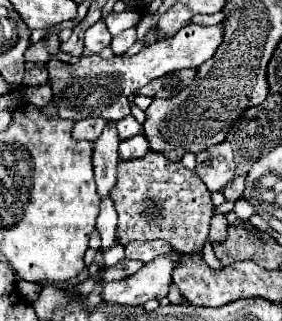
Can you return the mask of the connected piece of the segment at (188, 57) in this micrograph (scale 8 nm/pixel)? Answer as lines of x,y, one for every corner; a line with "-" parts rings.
185,26
175,36
159,40
145,46
135,56
113,56
111,60
101,58
99,54
81,56
77,64
67,64
51,56
45,64
49,70
49,84
53,90
53,106
57,106
57,116
79,122
81,118
105,118
121,120
131,112
129,96
135,94
141,86
153,78
165,76
181,68
197,68
201,62
209,60
221,44
223,26

